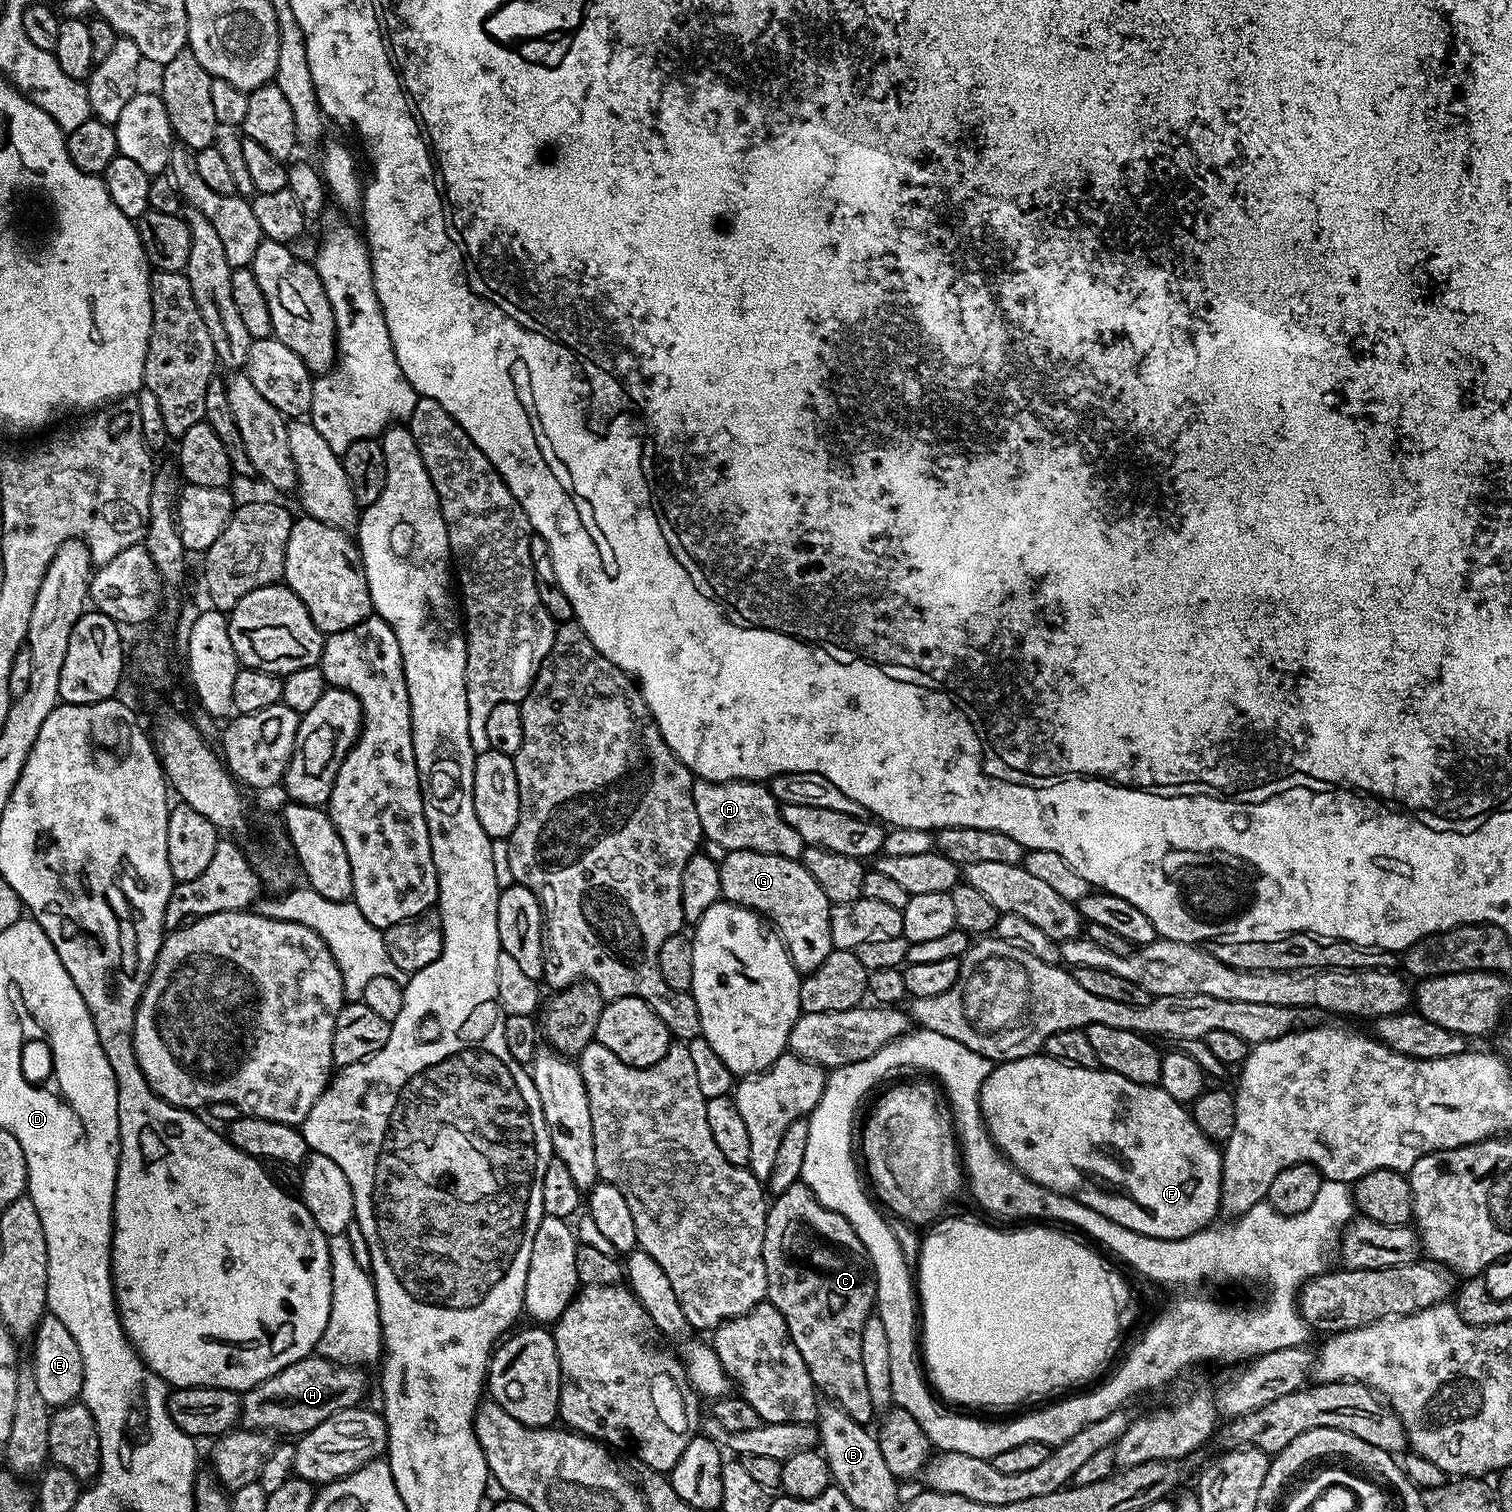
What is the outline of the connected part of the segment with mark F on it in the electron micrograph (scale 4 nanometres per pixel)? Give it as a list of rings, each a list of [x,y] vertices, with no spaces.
[[[1037,1054],[997,1063],[980,1091],[980,1109],[990,1138],[1021,1174],[1033,1180],[1038,1186],[1049,1188],[1063,1196],[1072,1196],[1075,1200],[1081,1200],[1086,1206],[1110,1218],[1110,1222],[1118,1222],[1118,1226],[1126,1226],[1126,1230],[1134,1230],[1150,1238],[1177,1240],[1209,1227],[1215,1221],[1212,1219],[1215,1218],[1216,1212],[1221,1211],[1220,1187],[1224,1165],[1221,1149],[1213,1141],[1208,1140],[1206,1134],[1202,1134],[1202,1130],[1198,1130],[1191,1111],[1185,1105],[1170,1098],[1170,1094],[1166,1094],[1164,1088],[1155,1084],[1130,1082],[1130,1078],[1122,1078],[1122,1074],[1105,1072],[1096,1068],[1070,1066],[1066,1062],[1058,1062],[1049,1056]]]

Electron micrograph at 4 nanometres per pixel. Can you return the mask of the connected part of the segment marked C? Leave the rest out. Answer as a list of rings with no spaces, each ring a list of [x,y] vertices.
[[[801,1182],[790,1186],[790,1190],[786,1190],[781,1196],[777,1196],[771,1201],[768,1217],[766,1218],[762,1254],[764,1255],[766,1274],[768,1275],[767,1303],[774,1305],[778,1310],[778,1314],[782,1314],[790,1338],[794,1342],[794,1346],[798,1346],[798,1354],[802,1354],[802,1362],[806,1362],[806,1366],[810,1370],[810,1378],[815,1382],[817,1389],[823,1395],[825,1392],[828,1395],[825,1397],[831,1403],[836,1404],[842,1410],[846,1410],[846,1414],[850,1414],[850,1418],[854,1418],[854,1422],[865,1426],[871,1425],[874,1409],[870,1402],[870,1394],[866,1391],[866,1373],[862,1370],[862,1328],[866,1326],[866,1318],[873,1315],[876,1307],[876,1269],[872,1267],[866,1246],[862,1246],[858,1234],[854,1234],[854,1226],[850,1226],[850,1222],[842,1214],[822,1206],[815,1194]]]

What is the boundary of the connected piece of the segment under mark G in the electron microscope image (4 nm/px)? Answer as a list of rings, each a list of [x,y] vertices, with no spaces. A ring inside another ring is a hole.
[[[738,850],[728,852],[725,860],[719,861],[720,865],[720,894],[729,904],[736,904],[739,908],[749,908],[751,912],[758,912],[765,920],[771,922],[784,946],[788,950],[788,957],[797,973],[807,974],[812,972],[822,962],[826,962],[828,955],[833,952],[832,939],[830,938],[830,905],[826,894],[822,894],[822,886],[810,878],[800,860],[782,858],[765,852],[751,852]]]

